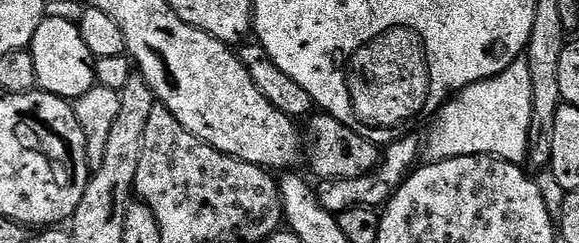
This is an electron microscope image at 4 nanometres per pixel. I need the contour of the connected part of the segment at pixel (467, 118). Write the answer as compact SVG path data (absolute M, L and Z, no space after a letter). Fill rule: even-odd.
M526 60L514 61L505 71L487 81L479 81L454 94L430 122L431 130L421 141L424 162L448 161L458 157L500 157L503 161L522 162L527 155L529 119L533 111L533 82L529 79Z

